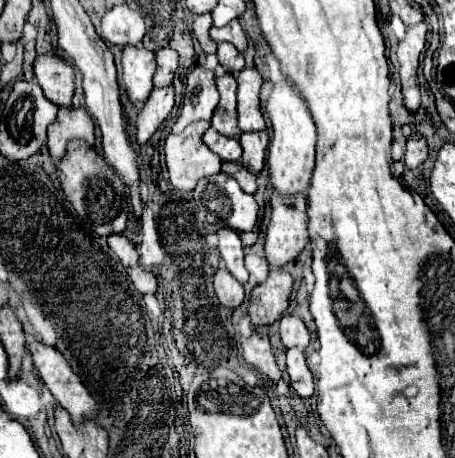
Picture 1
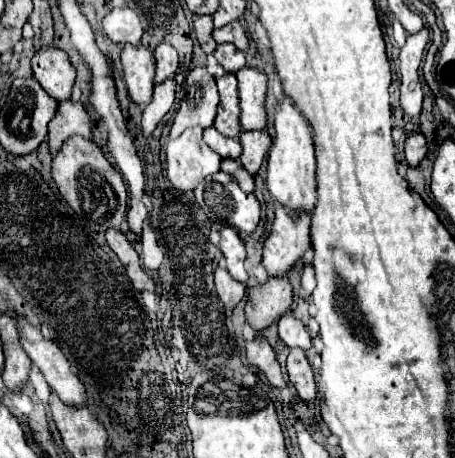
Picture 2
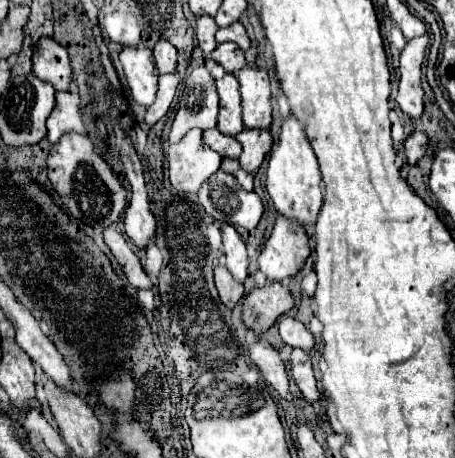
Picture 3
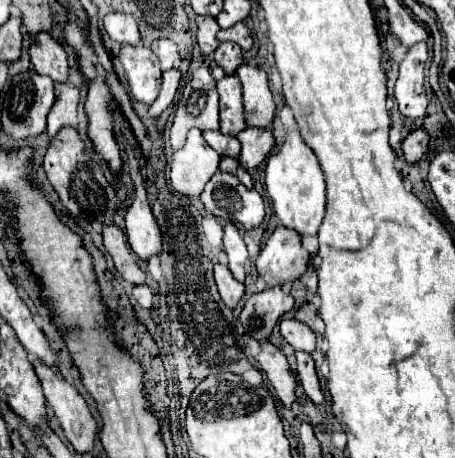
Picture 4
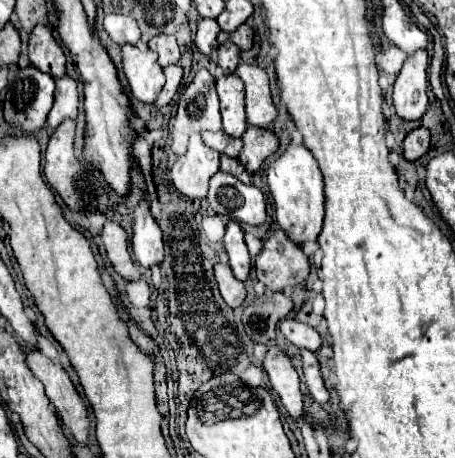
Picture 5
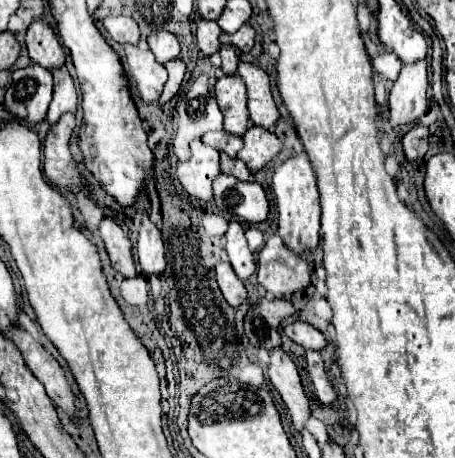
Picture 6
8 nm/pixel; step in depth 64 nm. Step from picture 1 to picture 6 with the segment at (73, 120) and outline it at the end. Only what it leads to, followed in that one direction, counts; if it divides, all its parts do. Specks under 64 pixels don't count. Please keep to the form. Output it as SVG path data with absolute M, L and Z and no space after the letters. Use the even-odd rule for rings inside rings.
M56 68L52 70L54 76L54 98L50 102L50 110L46 120L50 124L56 124L56 120L60 120L60 116L64 112L76 112L76 86L72 76L68 74L66 68Z

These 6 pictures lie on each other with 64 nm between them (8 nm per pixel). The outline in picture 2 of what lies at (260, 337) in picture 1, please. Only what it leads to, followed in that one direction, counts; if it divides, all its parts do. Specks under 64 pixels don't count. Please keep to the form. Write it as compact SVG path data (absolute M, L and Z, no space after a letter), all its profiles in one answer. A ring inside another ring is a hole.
M254 338L252 342L246 342L246 358L252 366L256 366L272 386L276 388L284 388L284 376L282 376L282 368L276 360L276 354L272 350L272 346L262 338Z

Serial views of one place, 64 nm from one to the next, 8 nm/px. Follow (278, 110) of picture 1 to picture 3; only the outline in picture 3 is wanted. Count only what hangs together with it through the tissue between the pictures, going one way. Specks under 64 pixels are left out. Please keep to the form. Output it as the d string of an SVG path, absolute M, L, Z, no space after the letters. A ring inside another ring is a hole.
M290 116L282 122L280 132L280 144L270 152L268 158L268 170L266 170L266 190L278 210L278 214L296 220L304 228L310 228L316 224L322 200L324 200L324 182L320 176L318 160L314 156L314 150L310 142L304 136L302 124Z

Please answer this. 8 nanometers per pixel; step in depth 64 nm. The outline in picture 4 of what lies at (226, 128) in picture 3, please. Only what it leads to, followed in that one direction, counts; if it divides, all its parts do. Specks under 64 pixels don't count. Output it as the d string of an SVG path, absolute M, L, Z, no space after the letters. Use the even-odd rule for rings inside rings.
M236 74L218 80L220 94L220 132L236 136L246 128L242 108L242 84Z

